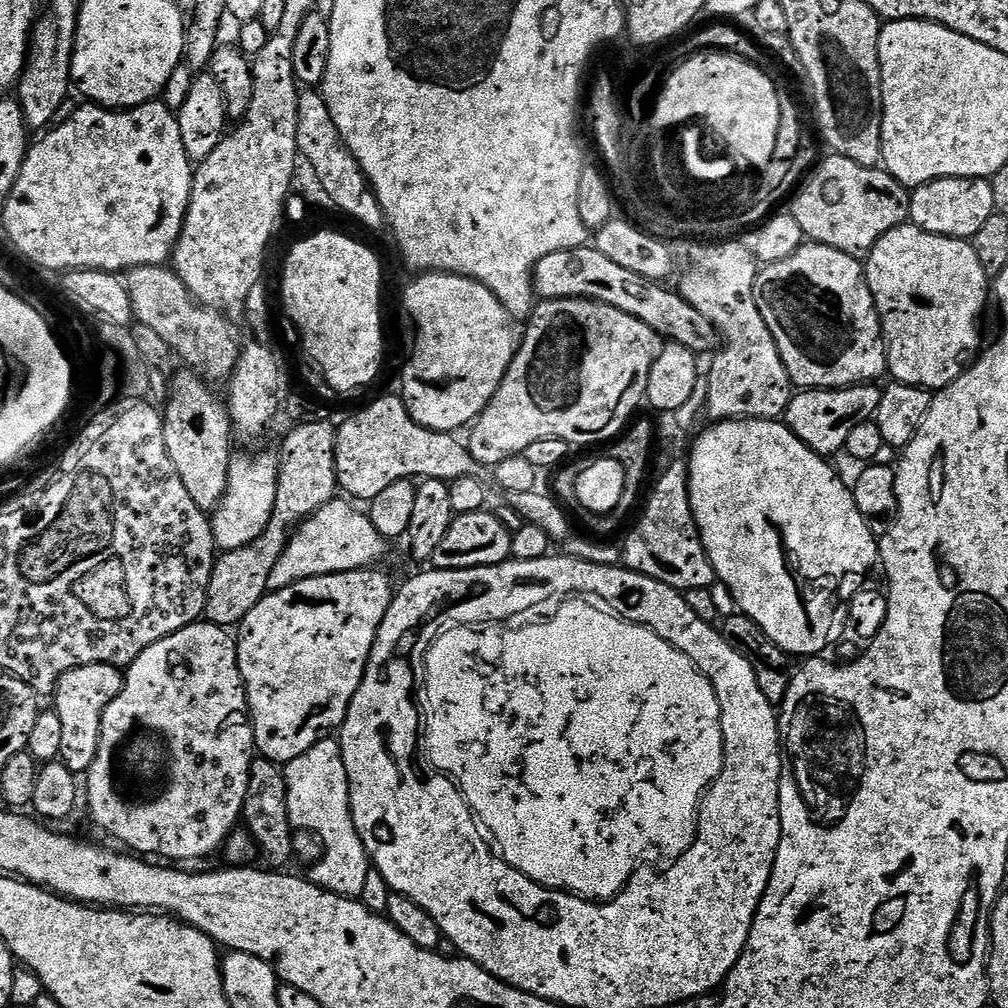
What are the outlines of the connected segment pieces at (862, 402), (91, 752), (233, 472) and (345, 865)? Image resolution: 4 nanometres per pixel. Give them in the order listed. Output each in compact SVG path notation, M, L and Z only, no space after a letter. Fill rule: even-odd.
M875 383L858 384L851 388L809 388L793 395L782 417L783 423L812 452L832 458L835 452L844 452L846 438L854 426L875 417L880 405L881 389Z
M91 664L70 670L56 684L54 710L58 718L62 718L64 731L59 763L65 764L71 772L86 774L94 766L100 750L102 720L107 707L124 689L124 677L125 673L113 664Z
M275 455L256 456L253 460L233 459L224 500L210 516L217 549L226 552L238 550L254 542L254 538L258 538L258 534L266 530L274 510L276 479L279 473L280 466Z
M336 738L320 740L306 754L283 765L286 784L286 806L293 829L305 828L324 843L324 857L312 868L313 884L335 896L358 898L366 882L370 867L368 852L354 826L350 782L346 778L346 762L342 762L340 741Z

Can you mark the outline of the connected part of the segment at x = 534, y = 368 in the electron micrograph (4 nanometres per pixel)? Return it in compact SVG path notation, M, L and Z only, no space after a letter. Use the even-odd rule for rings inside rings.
M540 300L533 307L531 316L527 317L526 324L528 324L528 329L525 330L524 336L522 332L516 356L504 376L504 381L500 383L500 389L496 392L495 398L484 407L482 414L476 417L467 433L469 436L466 436L470 454L474 454L474 458L482 466L494 466L506 458L521 455L533 442L542 442L546 438L562 438L562 442L573 446L604 443L607 445L609 442L615 441L633 423L634 417L637 415L635 412L639 410L640 404L642 408L645 403L651 370L662 347L662 337L654 330L650 330L650 326L646 326L646 322L642 322L622 310L614 310L614 306L603 304L597 300Z

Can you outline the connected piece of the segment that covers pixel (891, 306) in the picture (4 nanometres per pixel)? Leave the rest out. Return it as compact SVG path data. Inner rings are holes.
M911 222L900 224L868 253L866 275L888 345L887 375L895 383L943 390L976 363L982 352L980 319L988 300L990 304L990 277L969 241L930 234Z

